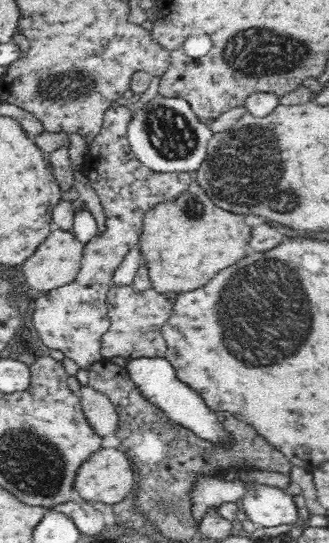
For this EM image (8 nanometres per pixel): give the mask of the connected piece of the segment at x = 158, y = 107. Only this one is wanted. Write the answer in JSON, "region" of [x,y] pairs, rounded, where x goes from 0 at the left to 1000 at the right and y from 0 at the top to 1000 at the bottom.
{"region":[[[474,173],[432,201],[401,206],[389,225],[386,256],[413,291],[456,313],[492,317],[584,317],[602,313],[629,285],[629,265],[647,249],[635,227],[611,221],[574,188]]]}

